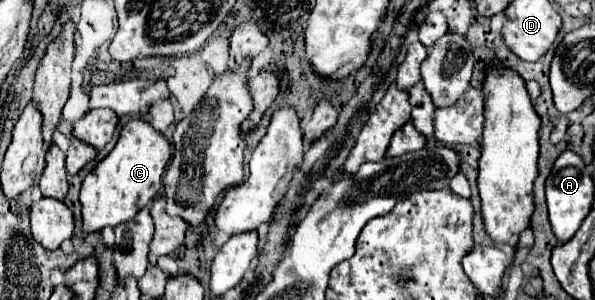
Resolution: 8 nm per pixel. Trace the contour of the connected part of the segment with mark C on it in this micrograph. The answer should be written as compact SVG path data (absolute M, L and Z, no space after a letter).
M142 119L128 121L114 149L82 181L82 231L94 233L104 227L116 227L130 221L146 207L162 187L162 175L170 161L170 143L150 123Z

